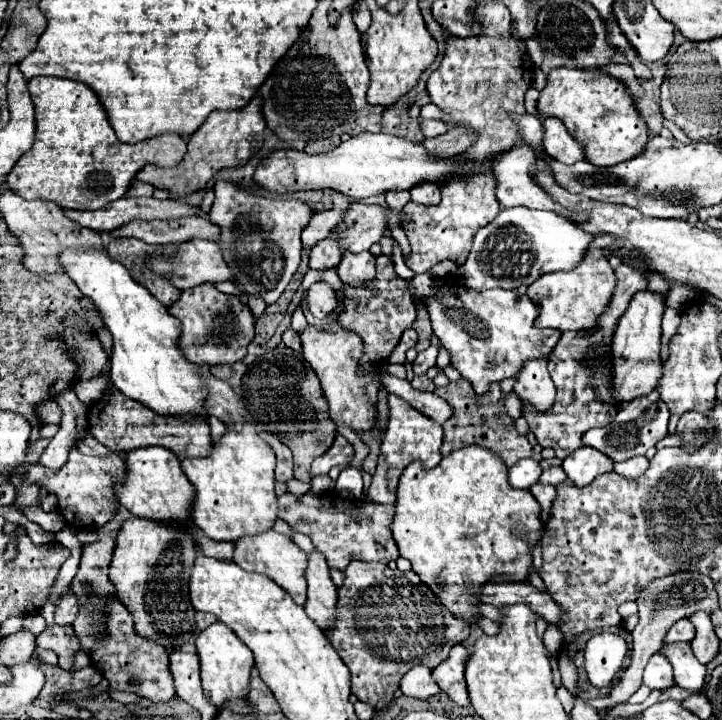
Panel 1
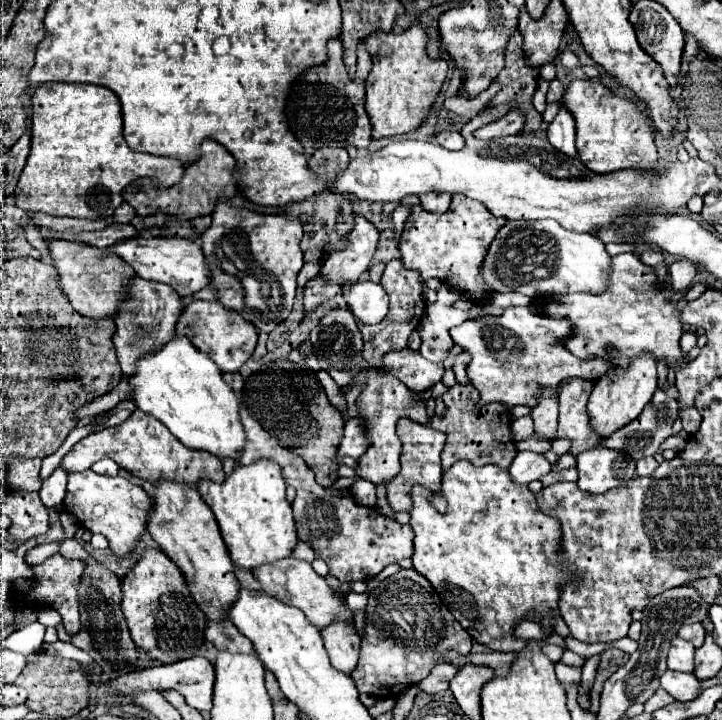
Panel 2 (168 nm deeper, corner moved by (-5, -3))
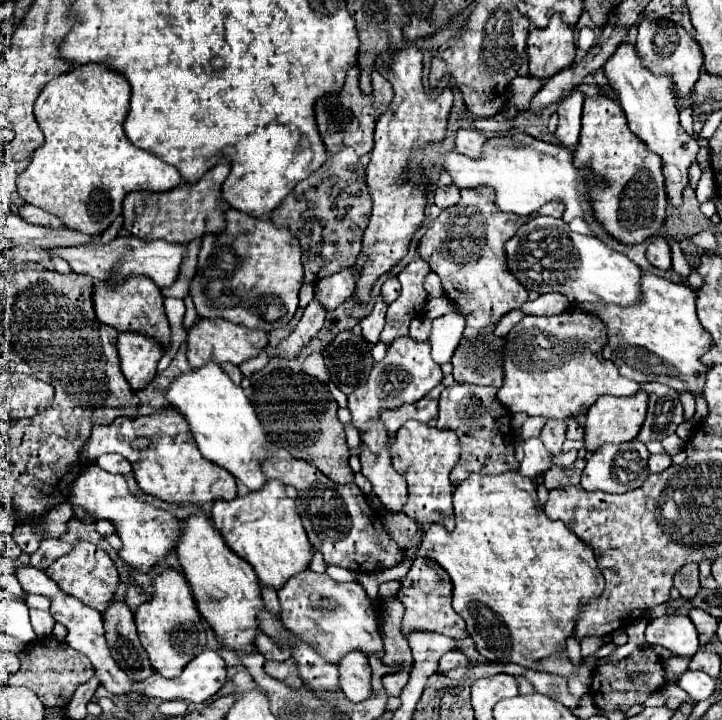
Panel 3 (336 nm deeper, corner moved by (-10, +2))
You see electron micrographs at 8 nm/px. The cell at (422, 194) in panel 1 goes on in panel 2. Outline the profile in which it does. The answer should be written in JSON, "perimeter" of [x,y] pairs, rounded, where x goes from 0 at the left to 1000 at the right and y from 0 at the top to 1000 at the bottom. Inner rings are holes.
{"perimeter":[[[594,267],[594,269],[583,269],[580,272],[583,278],[583,286],[594,294],[602,294],[602,297],[614,297],[622,292],[622,283],[625,283],[625,272],[622,269],[602,269],[602,267]]]}

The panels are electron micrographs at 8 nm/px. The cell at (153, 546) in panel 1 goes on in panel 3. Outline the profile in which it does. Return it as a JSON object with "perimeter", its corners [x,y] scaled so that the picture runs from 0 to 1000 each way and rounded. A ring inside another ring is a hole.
{"perimeter":[[[233,790],[222,801],[216,801],[211,835],[194,840],[186,860],[191,868],[197,899],[202,901],[213,932],[222,935],[224,940],[247,940],[247,935],[252,935],[258,921],[283,904],[285,874],[271,846],[263,815],[247,793]]]}

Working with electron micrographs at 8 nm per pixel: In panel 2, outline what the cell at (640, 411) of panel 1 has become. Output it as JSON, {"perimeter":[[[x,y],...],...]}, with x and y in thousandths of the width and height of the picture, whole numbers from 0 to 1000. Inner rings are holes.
{"perimeter":[[[910,542],[904,547],[902,558],[885,575],[885,581],[880,581],[877,586],[871,586],[860,597],[849,600],[843,608],[835,608],[832,611],[832,619],[846,622],[846,625],[860,625],[860,628],[871,631],[877,639],[888,639],[888,636],[896,636],[896,633],[907,633],[907,628],[913,625],[913,619],[929,606],[932,586],[938,583],[938,575],[940,575],[938,556],[935,553],[927,553],[918,542]]]}

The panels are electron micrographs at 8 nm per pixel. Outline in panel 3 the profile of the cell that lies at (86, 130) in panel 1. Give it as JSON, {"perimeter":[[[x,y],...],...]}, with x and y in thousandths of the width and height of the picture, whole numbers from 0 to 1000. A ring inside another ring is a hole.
{"perimeter":[[[122,88],[72,110],[47,146],[64,199],[25,246],[28,274],[78,299],[97,318],[141,326],[169,296],[169,279],[177,268],[224,268],[252,257],[244,232],[186,204],[172,188],[177,143],[180,115],[150,90]]]}

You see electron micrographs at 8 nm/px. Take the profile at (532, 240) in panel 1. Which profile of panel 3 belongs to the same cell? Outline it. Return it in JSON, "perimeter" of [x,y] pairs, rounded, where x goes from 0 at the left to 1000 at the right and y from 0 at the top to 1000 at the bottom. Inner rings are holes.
{"perimeter":[[[740,301],[726,310],[701,338],[701,351],[709,382],[731,404],[778,407],[789,421],[878,424],[884,418],[886,371],[867,354],[842,346],[831,332],[792,324],[778,304]]]}

